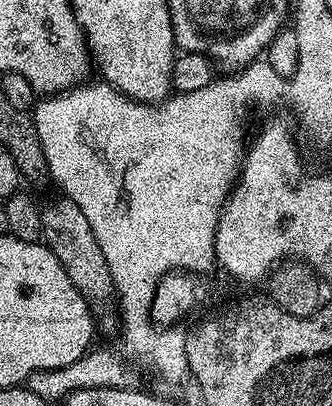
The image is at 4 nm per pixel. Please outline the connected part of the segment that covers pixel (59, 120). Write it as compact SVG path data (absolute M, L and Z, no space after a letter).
M98 81L95 87L91 85L83 85L68 91L59 91L56 95L48 95L39 98L32 108L32 118L34 120L34 128L40 137L40 145L44 149L44 157L46 158L46 169L49 178L55 179L62 186L61 194L65 198L71 199L76 205L80 205L80 213L84 213L84 217L88 217L88 225L92 225L92 233L96 233L96 241L100 241L100 253L104 253L105 259L108 261L108 269L112 269L112 277L114 278L114 286L116 288L117 298L122 298L122 316L125 323L138 323L138 327L142 327L142 323L148 322L152 316L150 310L154 304L154 291L157 290L158 284L171 273L199 273L198 271L206 271L211 266L215 266L216 260L214 257L214 238L218 232L218 219L222 216L222 208L226 206L230 192L237 180L238 172L244 162L244 143L242 147L242 123L234 116L234 87L230 83L218 83L212 81L204 89L196 89L195 91L184 91L174 93L165 101L160 103L138 103L135 99L130 99L124 93L120 93L116 88L110 86L105 81Z

